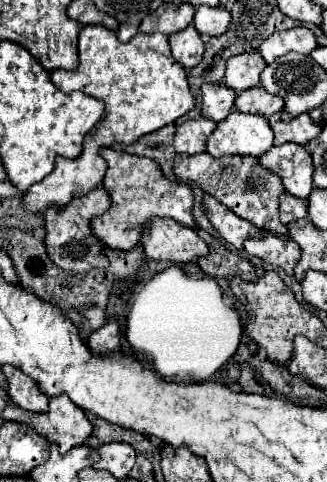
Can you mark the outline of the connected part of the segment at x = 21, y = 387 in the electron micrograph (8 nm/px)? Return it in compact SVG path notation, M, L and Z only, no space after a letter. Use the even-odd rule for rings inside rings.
M2 365L2 371L10 385L8 395L18 407L34 413L46 413L48 397L44 397L44 393L36 389L36 383L30 377L24 377L24 373L20 373L16 367L10 365Z

